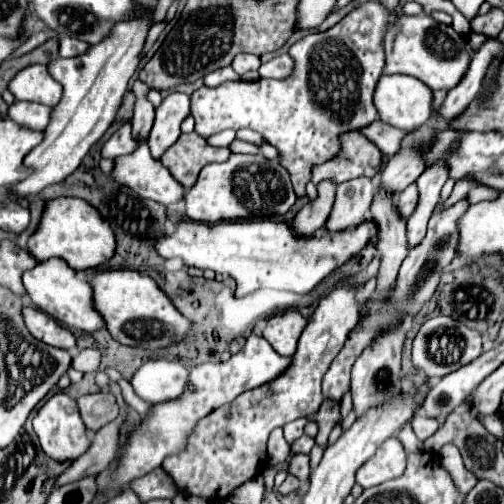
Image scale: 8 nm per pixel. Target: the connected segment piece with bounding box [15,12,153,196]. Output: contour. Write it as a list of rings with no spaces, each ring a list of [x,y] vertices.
[[[145,12],[145,16],[139,14],[131,20],[121,20],[115,24],[109,38],[91,46],[85,54],[77,58],[51,60],[49,72],[63,87],[63,95],[53,109],[47,130],[43,132],[43,142],[35,146],[33,152],[29,152],[25,158],[25,166],[33,168],[33,174],[27,180],[15,184],[15,192],[19,196],[37,194],[45,186],[63,182],[71,172],[77,170],[89,148],[113,124],[127,90],[127,82],[139,66],[139,54],[147,38],[151,18],[153,12]]]

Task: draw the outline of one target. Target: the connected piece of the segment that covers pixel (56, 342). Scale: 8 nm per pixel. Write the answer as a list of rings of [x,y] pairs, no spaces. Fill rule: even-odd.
[[[25,306],[23,308],[23,318],[25,318],[27,330],[37,340],[41,340],[41,342],[45,342],[49,346],[73,352],[73,348],[75,348],[75,336],[69,332],[69,328],[65,328],[63,324],[59,324],[55,318],[47,316],[45,312],[37,310],[35,306]]]

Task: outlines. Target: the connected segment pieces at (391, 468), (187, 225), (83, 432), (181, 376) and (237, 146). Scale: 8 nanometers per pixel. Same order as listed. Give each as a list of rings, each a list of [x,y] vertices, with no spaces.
[[[389,438],[379,446],[375,456],[371,456],[371,460],[367,460],[367,464],[359,468],[355,480],[361,488],[371,488],[401,476],[405,464],[407,464],[407,452],[403,450],[401,442],[397,438]]]
[[[183,220],[175,232],[155,238],[155,252],[161,258],[181,258],[185,266],[199,270],[213,270],[227,274],[237,282],[237,296],[245,296],[259,288],[289,290],[297,294],[311,292],[329,272],[345,264],[355,252],[365,248],[371,240],[371,222],[361,224],[353,232],[323,232],[321,238],[301,238],[293,234],[287,222],[215,222],[197,224]]]
[[[63,392],[51,396],[51,400],[47,400],[43,404],[43,408],[33,418],[33,430],[41,442],[43,452],[57,462],[73,462],[73,460],[77,460],[77,456],[87,452],[87,446],[91,446],[91,442],[87,438],[87,428],[79,416],[77,402],[71,400],[69,396],[65,396]]]
[[[147,360],[133,376],[131,384],[137,396],[147,402],[167,402],[193,390],[189,380],[189,368],[171,360]]]
[[[235,138],[231,144],[229,144],[229,150],[233,154],[259,154],[259,146],[257,144],[251,144],[251,142],[243,142],[239,138]]]

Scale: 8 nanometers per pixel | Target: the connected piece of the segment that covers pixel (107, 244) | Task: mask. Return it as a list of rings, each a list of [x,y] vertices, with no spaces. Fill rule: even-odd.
[[[55,198],[45,202],[41,222],[27,240],[27,250],[39,262],[49,258],[65,260],[73,270],[87,270],[107,262],[115,254],[115,236],[107,220],[81,198]]]

